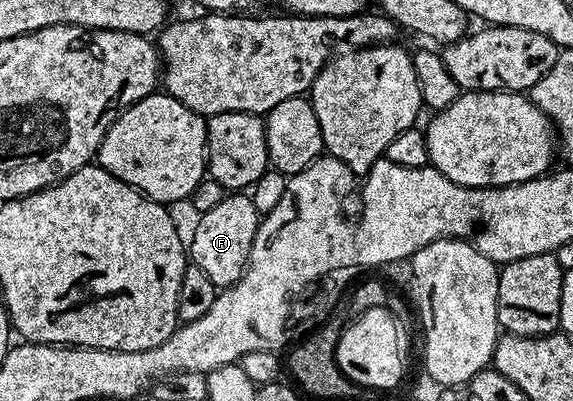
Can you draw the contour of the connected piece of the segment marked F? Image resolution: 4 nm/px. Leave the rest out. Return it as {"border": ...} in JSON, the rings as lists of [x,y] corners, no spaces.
{"border":[[[229,193],[222,204],[217,204],[215,208],[210,208],[210,212],[195,219],[197,222],[192,230],[192,242],[190,238],[191,265],[202,268],[202,272],[206,272],[206,276],[210,276],[210,280],[218,288],[233,286],[248,266],[248,257],[261,217],[247,193]]]}

